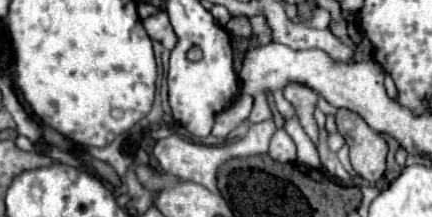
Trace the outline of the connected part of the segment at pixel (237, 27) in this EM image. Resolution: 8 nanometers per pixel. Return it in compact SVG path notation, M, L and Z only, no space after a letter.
M239 16L239 18L231 18L225 26L233 36L245 36L249 38L251 36L251 26L249 26L249 20L245 16Z

